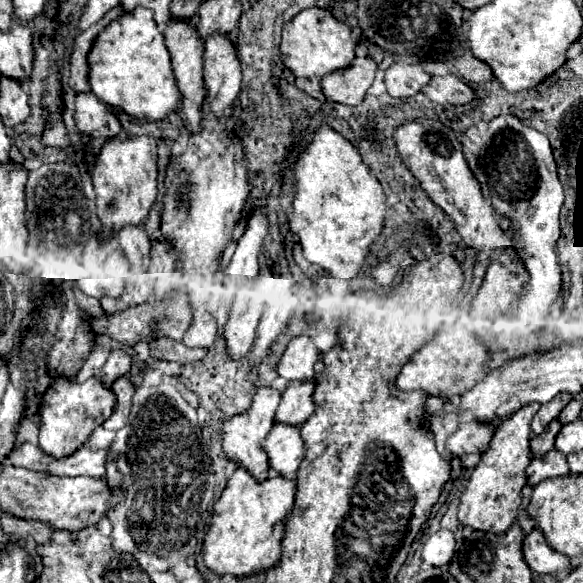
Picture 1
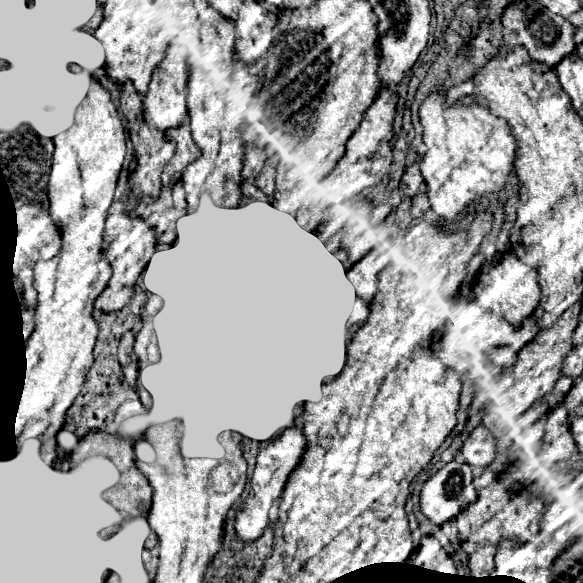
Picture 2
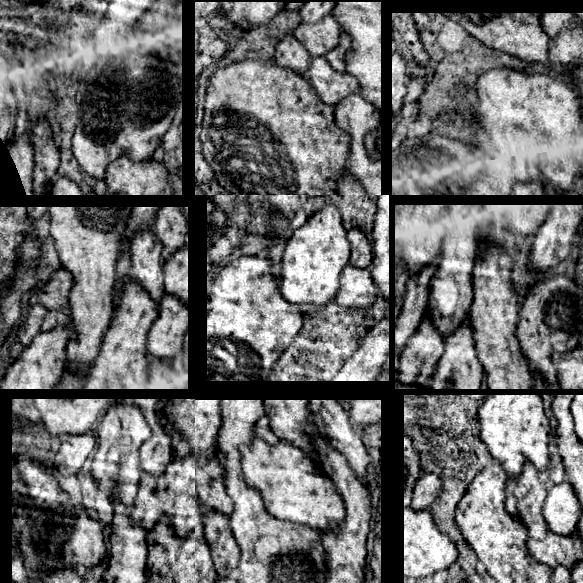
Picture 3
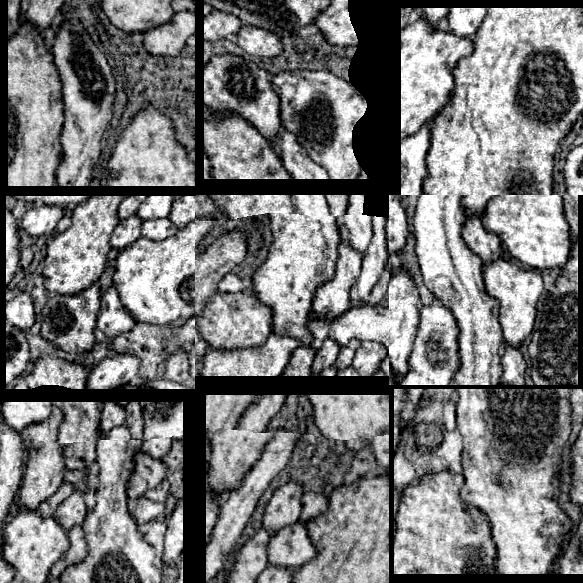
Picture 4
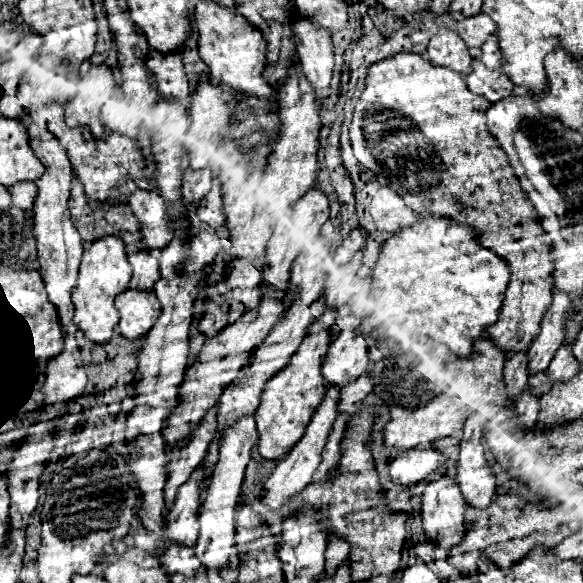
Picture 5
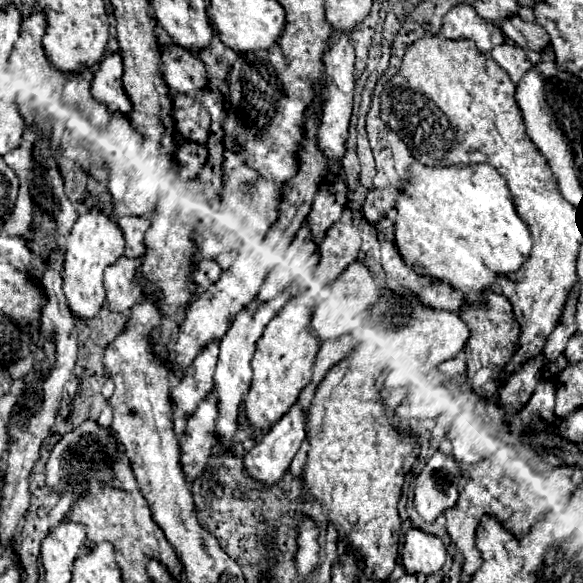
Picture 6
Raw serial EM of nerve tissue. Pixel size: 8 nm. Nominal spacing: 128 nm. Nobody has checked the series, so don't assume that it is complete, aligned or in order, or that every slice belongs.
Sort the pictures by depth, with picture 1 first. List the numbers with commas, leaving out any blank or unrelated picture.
1, 4, 2, 6, 5, 3

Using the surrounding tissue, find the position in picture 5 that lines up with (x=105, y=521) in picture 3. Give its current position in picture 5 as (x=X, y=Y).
(x=435, y=537)

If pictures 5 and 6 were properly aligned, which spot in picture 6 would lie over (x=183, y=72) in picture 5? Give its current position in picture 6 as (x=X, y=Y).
(x=201, y=48)

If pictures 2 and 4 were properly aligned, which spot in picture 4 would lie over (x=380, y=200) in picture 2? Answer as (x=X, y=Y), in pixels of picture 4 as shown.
(x=325, y=463)

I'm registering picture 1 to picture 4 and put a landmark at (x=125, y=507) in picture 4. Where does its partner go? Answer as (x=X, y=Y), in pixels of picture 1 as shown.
(x=171, y=348)

